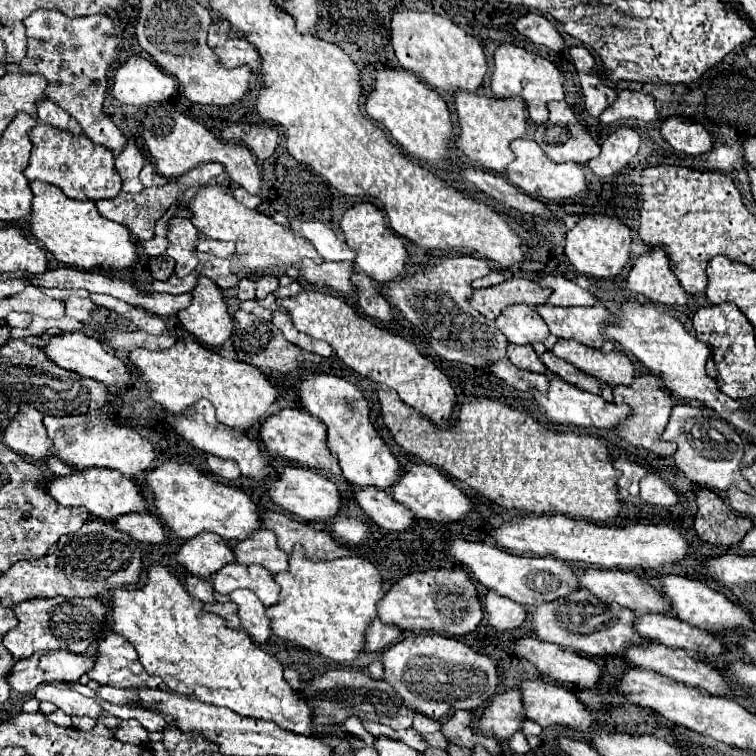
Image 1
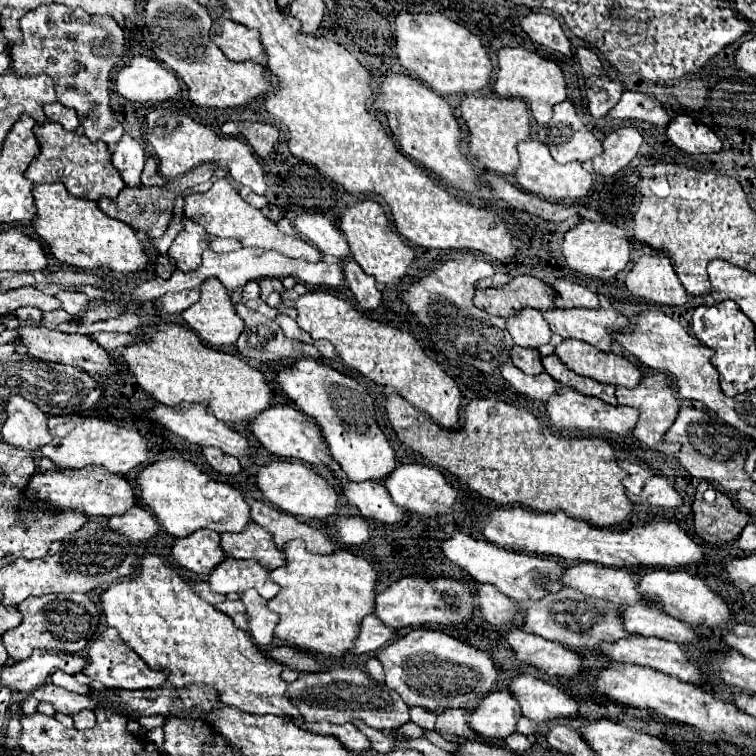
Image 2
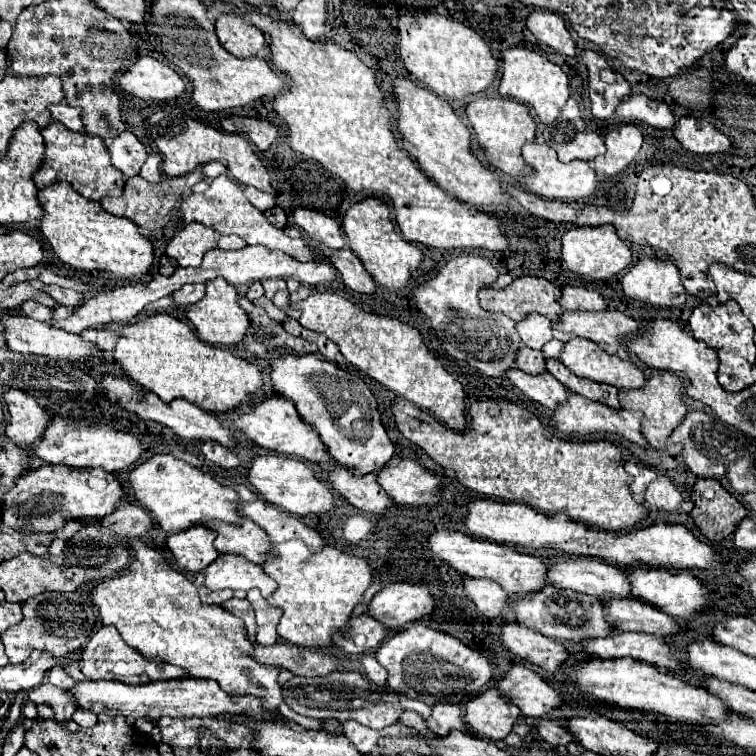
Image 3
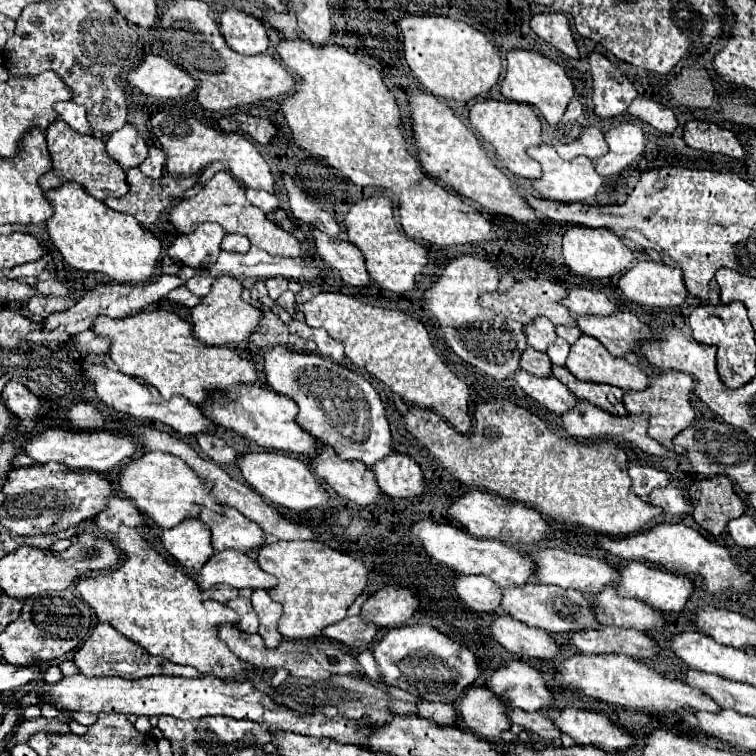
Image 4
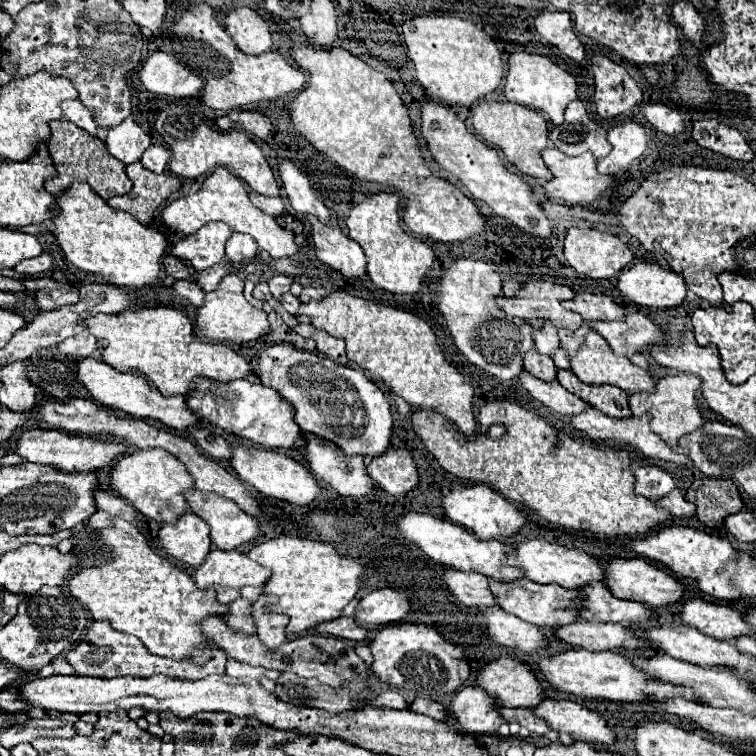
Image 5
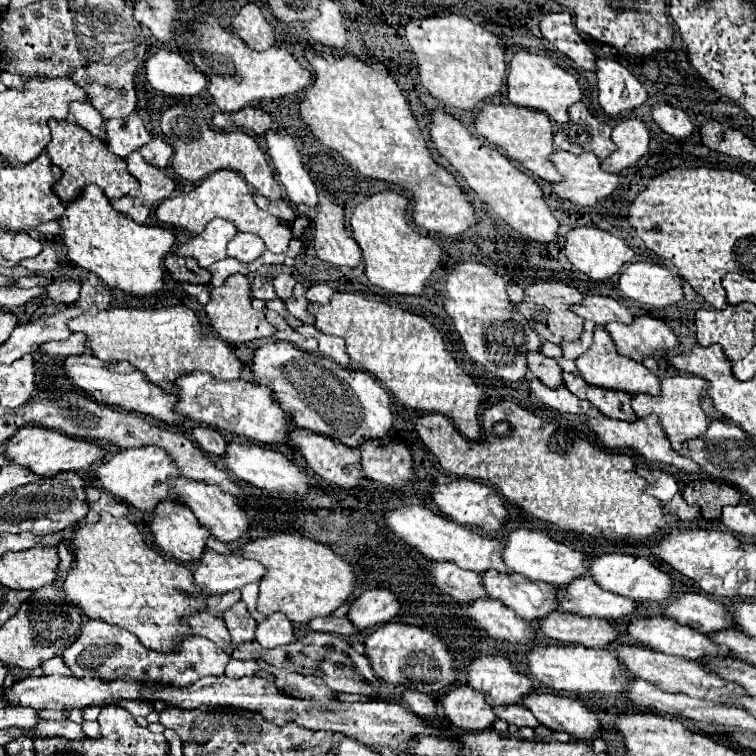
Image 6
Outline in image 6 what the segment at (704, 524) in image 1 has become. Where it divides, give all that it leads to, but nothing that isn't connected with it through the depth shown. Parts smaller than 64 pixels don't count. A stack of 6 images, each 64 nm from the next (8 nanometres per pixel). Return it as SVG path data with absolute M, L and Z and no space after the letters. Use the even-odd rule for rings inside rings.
M694 480L690 482L684 492L684 500L688 504L700 506L700 512L706 520L718 520L720 510L724 506L740 504L740 490L732 484L712 482L712 480Z

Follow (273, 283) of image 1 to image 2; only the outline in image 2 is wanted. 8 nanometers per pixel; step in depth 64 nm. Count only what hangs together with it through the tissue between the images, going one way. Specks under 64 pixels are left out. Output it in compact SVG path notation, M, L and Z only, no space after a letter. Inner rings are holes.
M260 278L258 284L260 284L260 298L262 300L266 300L270 292L282 292L284 290L284 286L278 278Z

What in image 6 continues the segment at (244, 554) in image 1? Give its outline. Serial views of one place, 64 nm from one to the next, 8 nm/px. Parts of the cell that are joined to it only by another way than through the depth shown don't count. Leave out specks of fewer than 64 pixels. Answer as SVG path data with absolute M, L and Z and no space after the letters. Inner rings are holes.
M176 478L172 482L172 492L176 496L180 496L180 500L194 512L194 516L210 530L210 534L216 540L230 544L230 542L236 542L236 540L240 540L242 536L248 534L250 520L248 520L246 512L238 506L236 498L232 498L230 494L224 494L218 486L208 486L204 482L194 482L194 480L188 480L188 478Z

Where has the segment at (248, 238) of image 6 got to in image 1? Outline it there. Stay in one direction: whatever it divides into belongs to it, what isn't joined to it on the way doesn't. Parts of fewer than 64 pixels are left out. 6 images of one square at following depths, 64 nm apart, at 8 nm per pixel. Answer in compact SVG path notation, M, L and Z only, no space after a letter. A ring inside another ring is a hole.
M198 240L196 244L196 250L198 252L208 252L212 256L218 256L218 258L228 258L234 254L234 242L220 242L220 240Z

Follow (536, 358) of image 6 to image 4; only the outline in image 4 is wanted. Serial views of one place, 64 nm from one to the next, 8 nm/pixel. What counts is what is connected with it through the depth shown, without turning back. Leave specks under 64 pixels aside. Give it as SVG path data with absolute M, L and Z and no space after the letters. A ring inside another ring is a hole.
M526 348L524 354L520 356L520 368L534 374L534 376L540 376L540 378L552 376L552 362L550 362L548 354L536 352L532 348Z

